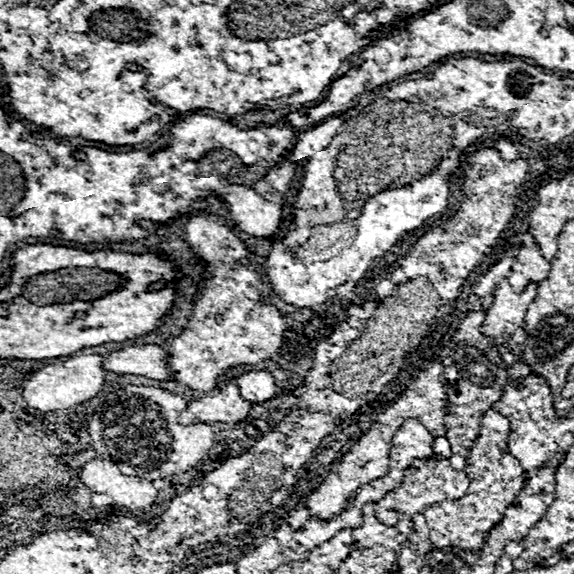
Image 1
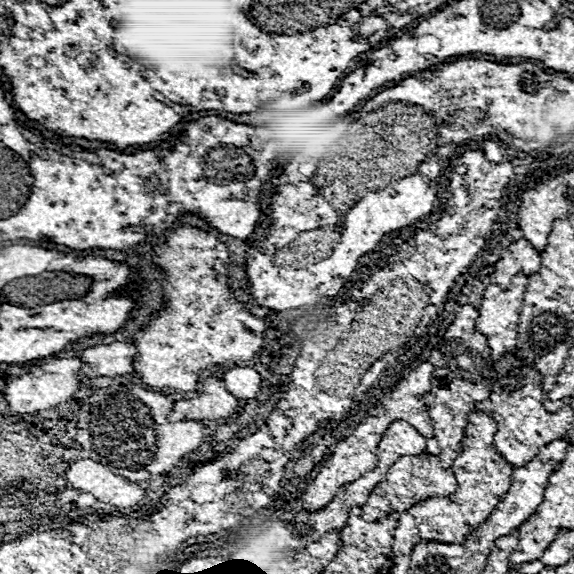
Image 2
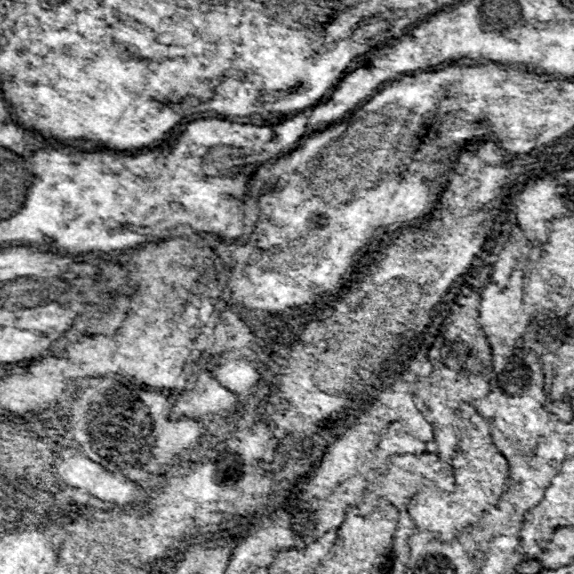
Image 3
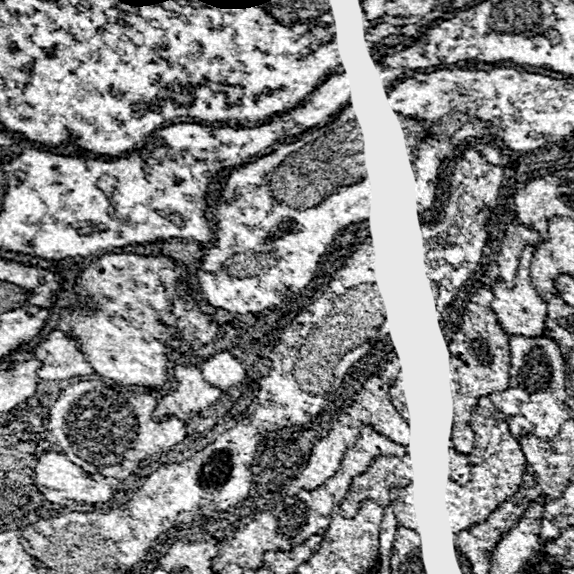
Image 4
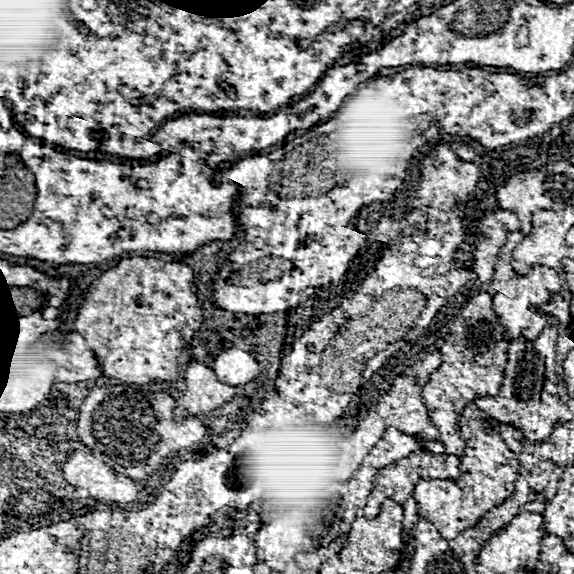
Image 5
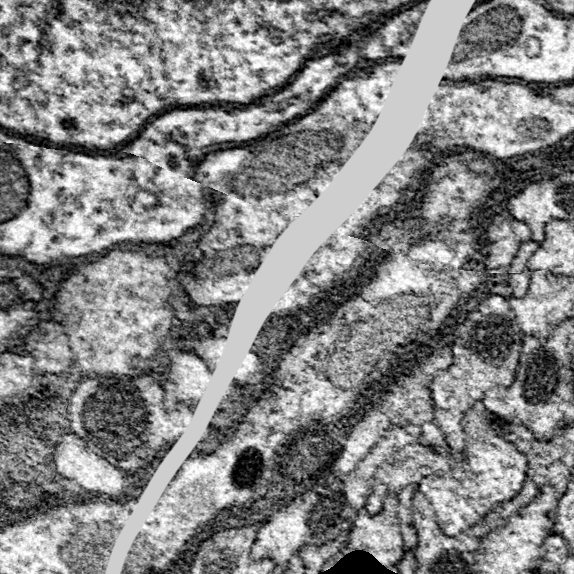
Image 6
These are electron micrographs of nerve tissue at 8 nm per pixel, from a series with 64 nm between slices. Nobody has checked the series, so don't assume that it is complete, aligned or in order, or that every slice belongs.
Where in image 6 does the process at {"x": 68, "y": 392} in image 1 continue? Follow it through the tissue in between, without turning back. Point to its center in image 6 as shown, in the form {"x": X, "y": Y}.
{"x": 6, "y": 375}

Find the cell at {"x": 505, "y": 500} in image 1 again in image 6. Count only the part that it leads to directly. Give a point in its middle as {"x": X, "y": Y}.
{"x": 492, "y": 471}

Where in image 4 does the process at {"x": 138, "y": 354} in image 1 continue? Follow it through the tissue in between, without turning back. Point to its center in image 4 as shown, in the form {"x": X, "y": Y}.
{"x": 60, "y": 361}

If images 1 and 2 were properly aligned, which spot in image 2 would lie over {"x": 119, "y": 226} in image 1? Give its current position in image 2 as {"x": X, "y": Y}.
{"x": 110, "y": 228}

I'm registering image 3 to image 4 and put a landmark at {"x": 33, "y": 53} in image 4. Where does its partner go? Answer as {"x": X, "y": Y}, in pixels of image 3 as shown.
{"x": 41, "y": 52}

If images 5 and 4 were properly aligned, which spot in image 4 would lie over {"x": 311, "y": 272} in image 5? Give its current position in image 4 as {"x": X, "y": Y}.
{"x": 275, "y": 271}

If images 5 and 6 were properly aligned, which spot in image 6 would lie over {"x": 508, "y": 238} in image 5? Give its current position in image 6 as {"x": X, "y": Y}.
{"x": 522, "y": 248}

